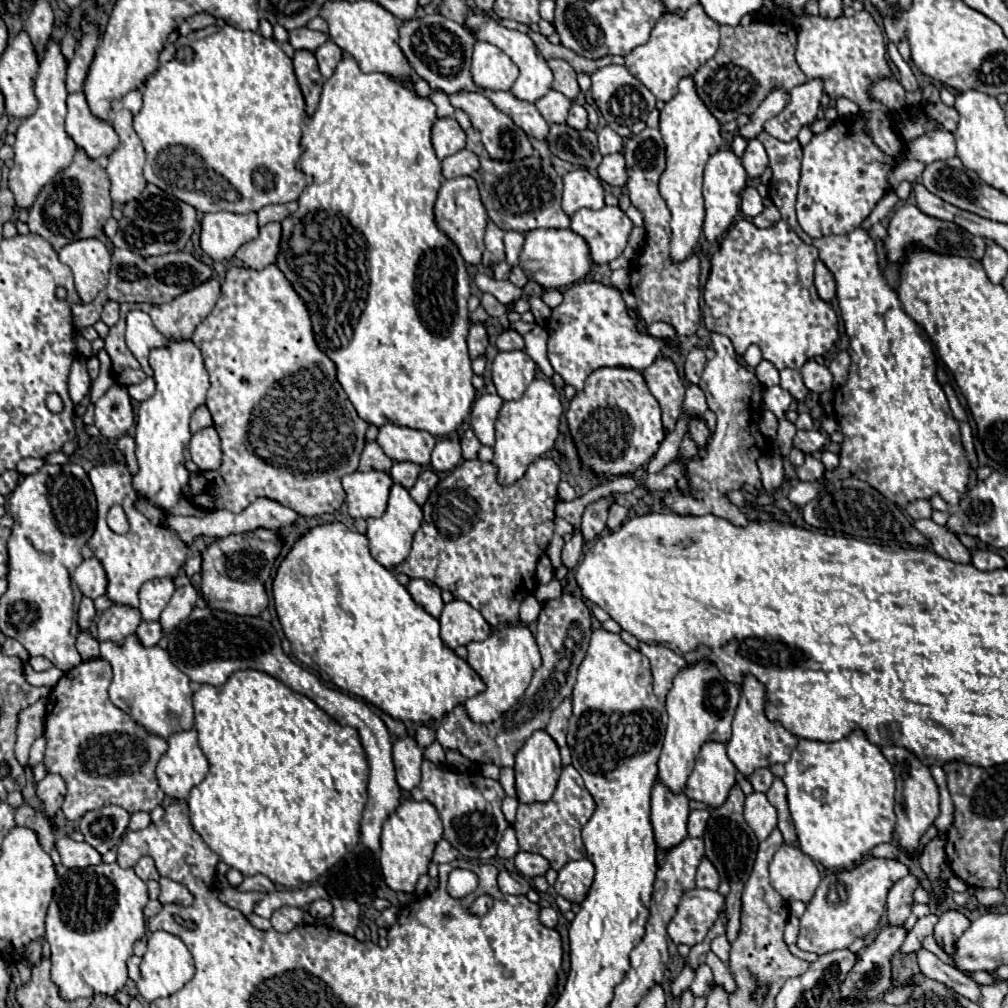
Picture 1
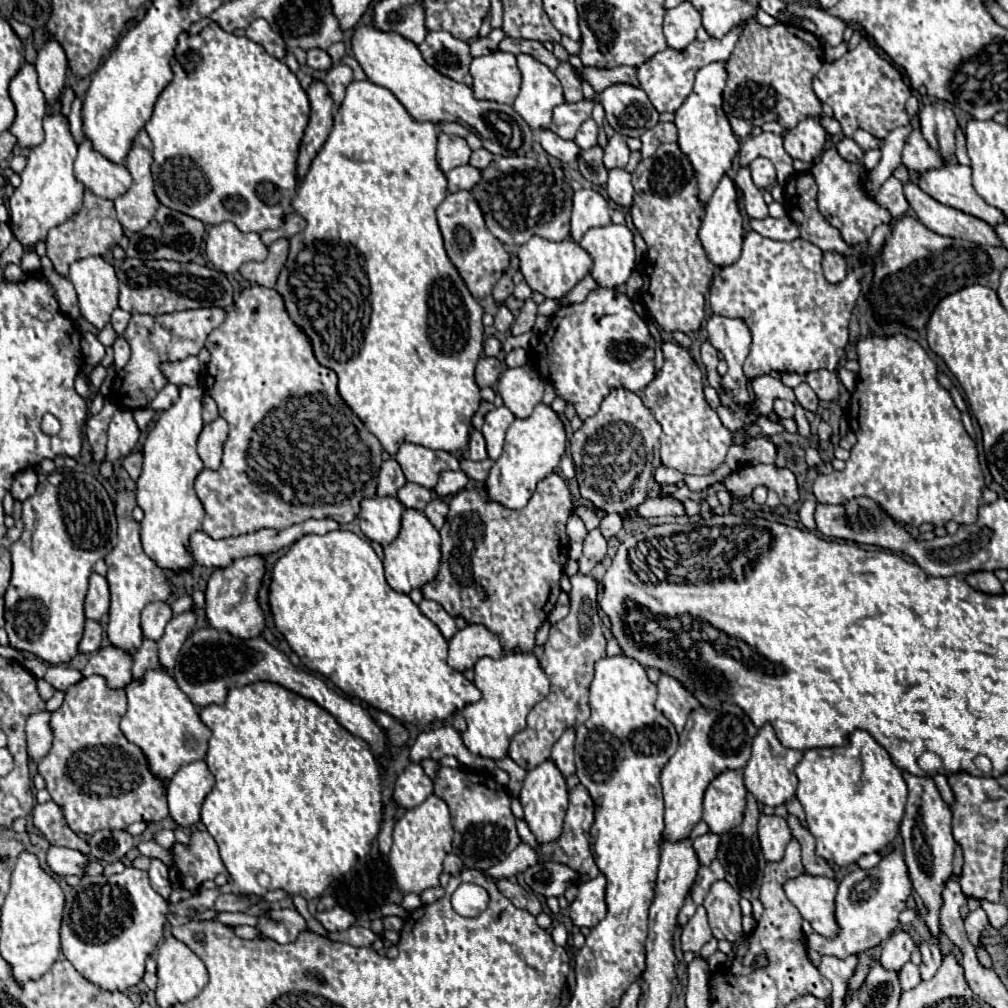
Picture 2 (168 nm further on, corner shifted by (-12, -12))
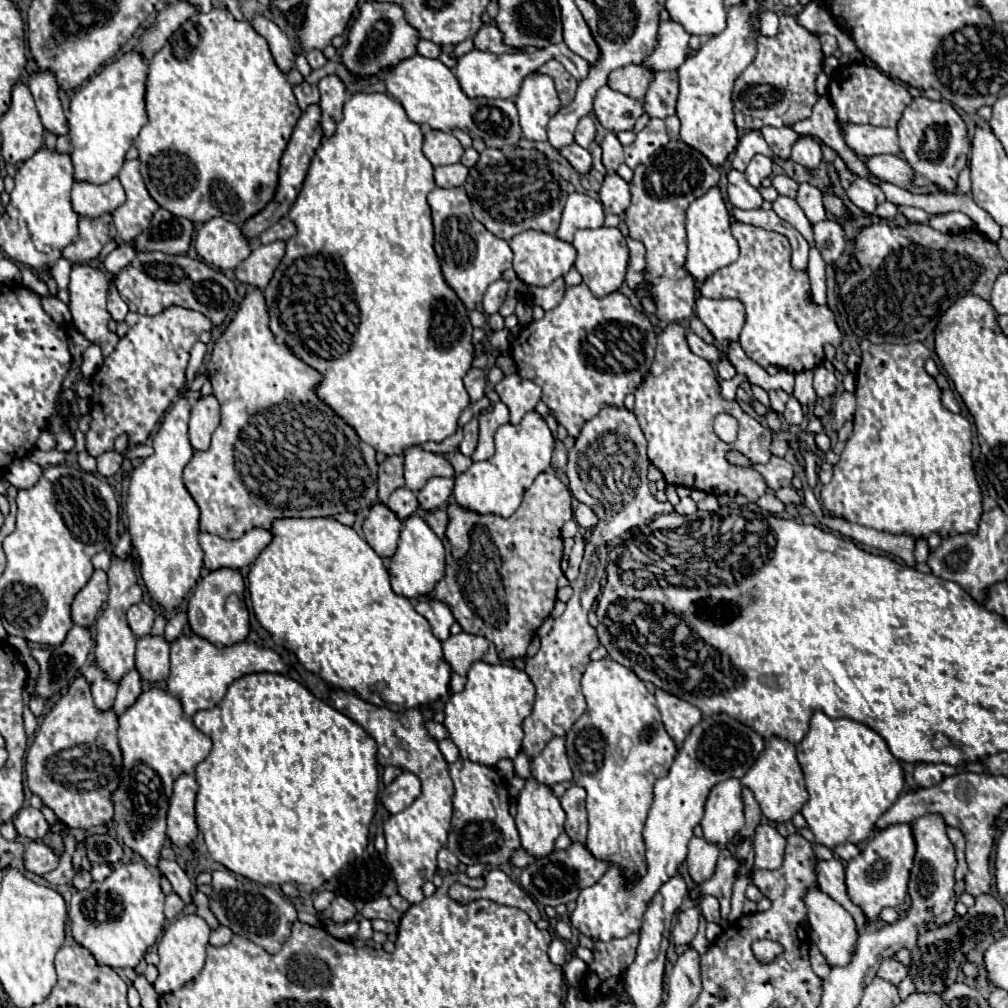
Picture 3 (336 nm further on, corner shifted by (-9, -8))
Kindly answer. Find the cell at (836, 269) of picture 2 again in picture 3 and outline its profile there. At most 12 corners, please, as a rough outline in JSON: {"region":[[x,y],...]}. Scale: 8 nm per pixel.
{"region":[[837,220],[813,224],[825,262],[843,256],[847,238]]}

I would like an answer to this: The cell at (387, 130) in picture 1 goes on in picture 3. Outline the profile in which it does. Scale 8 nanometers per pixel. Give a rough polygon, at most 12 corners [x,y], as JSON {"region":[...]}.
{"region":[[353,94],[263,290],[387,456],[469,406],[423,134]]}

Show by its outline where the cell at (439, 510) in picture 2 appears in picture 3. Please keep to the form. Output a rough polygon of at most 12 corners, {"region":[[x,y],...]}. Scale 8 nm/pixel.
{"region":[[445,510],[425,516],[431,530],[443,540],[449,524]]}

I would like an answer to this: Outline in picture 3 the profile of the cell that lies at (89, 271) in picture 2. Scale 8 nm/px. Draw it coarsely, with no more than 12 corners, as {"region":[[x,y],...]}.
{"region":[[75,264],[69,280],[73,324],[103,356],[119,336],[109,330],[109,280]]}

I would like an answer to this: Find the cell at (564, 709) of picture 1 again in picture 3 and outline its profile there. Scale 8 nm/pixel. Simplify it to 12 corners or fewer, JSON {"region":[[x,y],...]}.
{"region":[[553,738],[531,762],[545,786],[573,780],[563,738]]}

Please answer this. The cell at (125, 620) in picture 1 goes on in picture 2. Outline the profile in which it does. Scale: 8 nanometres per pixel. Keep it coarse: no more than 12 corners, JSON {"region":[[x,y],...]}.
{"region":[[104,646],[90,658],[84,674],[100,674],[108,686],[132,680],[134,656]]}

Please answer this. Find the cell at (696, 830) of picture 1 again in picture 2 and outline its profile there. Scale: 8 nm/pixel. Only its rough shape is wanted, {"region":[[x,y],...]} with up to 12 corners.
{"region":[[714,832],[694,840],[700,864],[716,858],[720,836]]}

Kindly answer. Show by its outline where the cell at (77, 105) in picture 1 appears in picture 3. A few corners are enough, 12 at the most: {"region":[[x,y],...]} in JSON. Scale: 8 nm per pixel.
{"region":[[117,178],[103,186],[75,182],[71,206],[79,216],[113,214],[125,202]]}

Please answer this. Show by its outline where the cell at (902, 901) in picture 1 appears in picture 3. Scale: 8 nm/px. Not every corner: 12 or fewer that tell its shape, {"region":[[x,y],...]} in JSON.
{"region":[[891,956],[879,966],[883,980],[899,986],[907,968]]}

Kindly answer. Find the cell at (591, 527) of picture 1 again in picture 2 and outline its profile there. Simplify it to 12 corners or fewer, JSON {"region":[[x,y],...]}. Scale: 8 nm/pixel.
{"region":[[600,528],[584,540],[580,574],[590,574],[604,560],[608,542]]}

